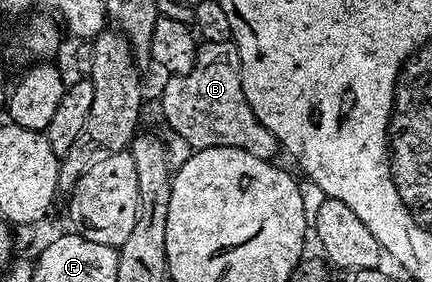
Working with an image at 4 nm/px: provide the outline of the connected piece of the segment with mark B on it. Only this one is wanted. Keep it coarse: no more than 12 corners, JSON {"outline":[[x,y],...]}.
{"outline":[[202,41],[195,68],[164,79],[163,122],[193,150],[270,160],[234,42]]}

